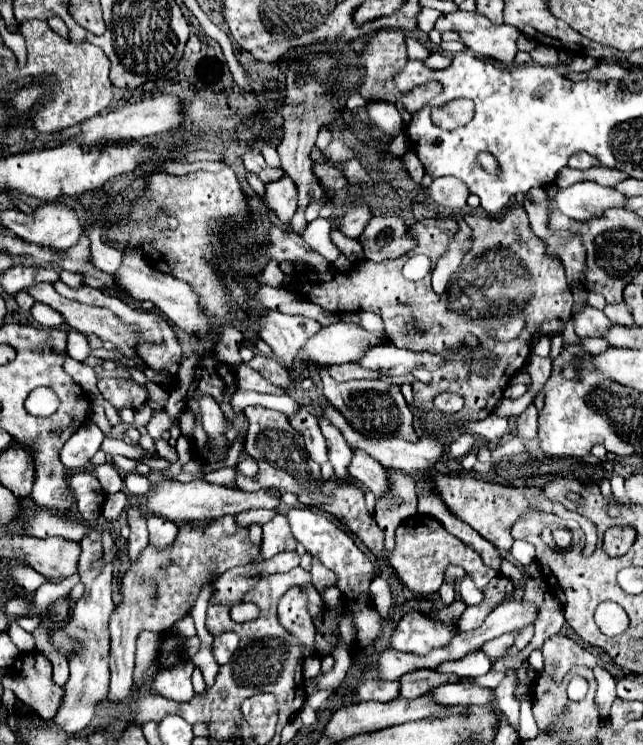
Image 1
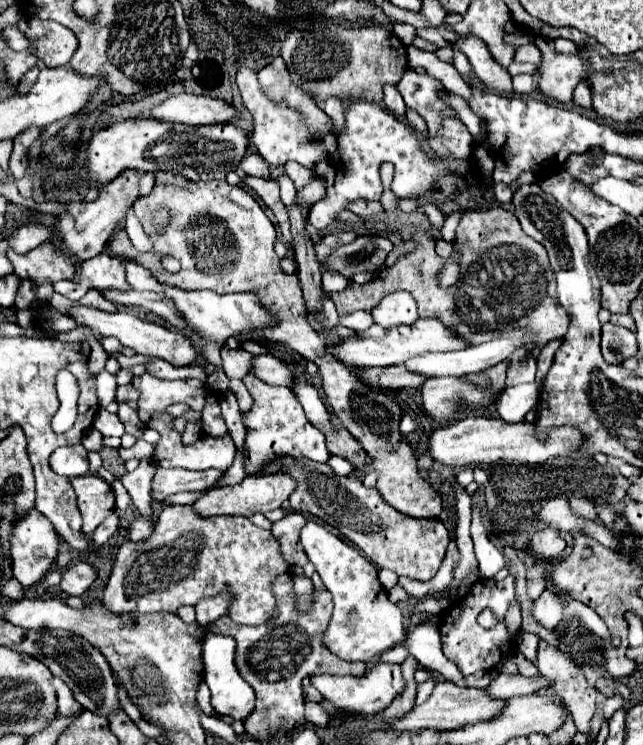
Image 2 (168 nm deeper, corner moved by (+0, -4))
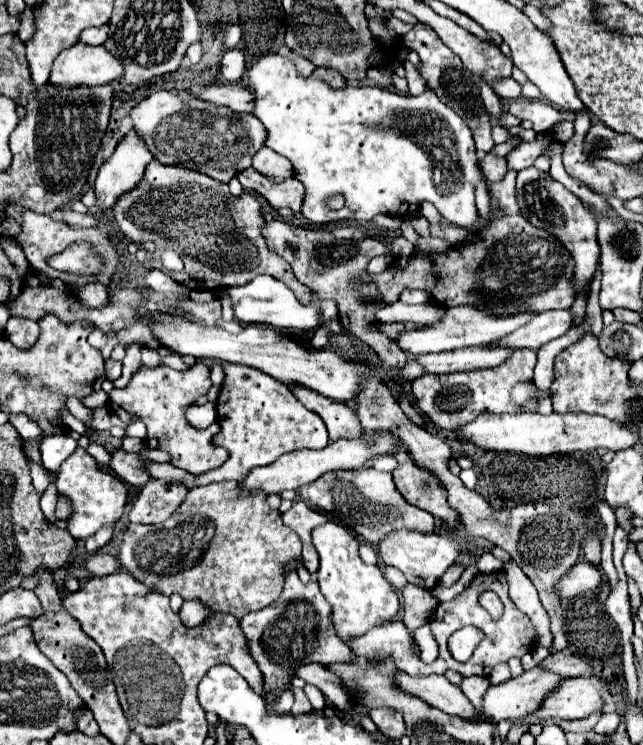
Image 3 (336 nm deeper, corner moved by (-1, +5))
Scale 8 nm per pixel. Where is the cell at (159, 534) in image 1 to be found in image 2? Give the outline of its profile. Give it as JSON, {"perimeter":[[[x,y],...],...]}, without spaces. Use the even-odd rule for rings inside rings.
{"perimeter":[[[143,459],[135,471],[125,473],[125,475],[119,477],[121,483],[125,485],[125,489],[129,491],[137,511],[145,519],[149,519],[149,521],[153,521],[153,515],[151,515],[153,513],[153,509],[151,509],[151,495],[149,495],[153,473],[155,473],[155,465],[151,461],[147,461],[147,459]]]}

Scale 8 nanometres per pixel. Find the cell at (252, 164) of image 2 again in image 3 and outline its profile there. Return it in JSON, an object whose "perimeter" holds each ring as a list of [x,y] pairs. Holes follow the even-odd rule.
{"perimeter":[[[260,148],[256,152],[256,156],[252,158],[252,166],[260,174],[264,174],[268,178],[278,178],[278,180],[284,180],[294,174],[292,164],[284,156],[276,154],[274,150],[268,150],[268,148]]]}

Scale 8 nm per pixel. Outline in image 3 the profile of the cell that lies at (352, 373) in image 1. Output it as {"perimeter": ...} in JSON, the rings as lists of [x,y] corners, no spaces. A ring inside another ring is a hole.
{"perimeter":[[[470,346],[450,352],[422,354],[416,356],[414,360],[432,374],[446,374],[446,372],[460,372],[474,368],[492,368],[504,362],[508,354],[512,354],[512,350],[488,350],[488,346]]]}

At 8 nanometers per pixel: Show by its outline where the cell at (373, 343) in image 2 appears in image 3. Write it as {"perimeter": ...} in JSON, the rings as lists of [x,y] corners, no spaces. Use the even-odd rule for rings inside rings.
{"perimeter":[[[456,306],[456,308],[448,308],[440,322],[432,324],[432,326],[424,326],[424,328],[414,328],[414,330],[404,330],[398,334],[398,338],[394,340],[402,352],[406,354],[428,354],[428,352],[444,352],[444,350],[456,350],[456,348],[468,348],[468,346],[482,346],[482,344],[492,344],[496,342],[496,338],[514,332],[516,328],[524,326],[530,320],[530,314],[516,314],[516,316],[508,316],[508,318],[498,318],[498,316],[490,316],[486,312],[476,310],[474,306]]]}

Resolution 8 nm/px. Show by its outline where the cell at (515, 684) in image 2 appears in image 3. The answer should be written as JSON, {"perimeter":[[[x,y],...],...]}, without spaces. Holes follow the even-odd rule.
{"perimeter":[[[556,652],[556,654],[550,654],[548,658],[542,660],[540,668],[544,670],[550,670],[554,674],[560,674],[560,676],[582,676],[582,672],[590,670],[588,664],[584,664],[580,658],[572,656],[572,658],[566,658],[562,652]]]}

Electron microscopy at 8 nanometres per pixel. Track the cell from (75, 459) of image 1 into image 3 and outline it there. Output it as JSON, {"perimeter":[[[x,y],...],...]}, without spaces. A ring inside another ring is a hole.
{"perimeter":[[[48,436],[44,438],[42,446],[40,446],[40,454],[42,454],[42,464],[50,470],[50,472],[58,472],[60,464],[74,454],[74,450],[78,448],[76,440],[72,436]]]}

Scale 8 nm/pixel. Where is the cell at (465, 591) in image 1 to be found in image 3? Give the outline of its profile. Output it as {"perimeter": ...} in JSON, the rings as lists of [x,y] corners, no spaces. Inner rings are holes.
{"perimeter":[[[396,530],[380,542],[378,552],[380,552],[380,560],[388,566],[398,568],[410,584],[416,584],[424,590],[430,590],[440,582],[442,574],[458,562],[462,548],[460,548],[456,534],[448,534],[448,532],[444,532],[444,534],[420,534],[420,532],[412,532],[412,530]]]}

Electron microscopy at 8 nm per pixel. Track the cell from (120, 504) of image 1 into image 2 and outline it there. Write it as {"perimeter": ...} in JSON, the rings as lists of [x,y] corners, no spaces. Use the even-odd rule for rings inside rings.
{"perimeter":[[[115,511],[115,513],[109,515],[109,517],[99,525],[99,529],[91,535],[91,547],[97,549],[97,547],[105,545],[105,543],[115,535],[117,525],[119,525],[119,515],[117,515],[117,511]]]}

